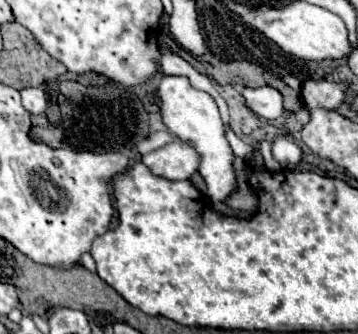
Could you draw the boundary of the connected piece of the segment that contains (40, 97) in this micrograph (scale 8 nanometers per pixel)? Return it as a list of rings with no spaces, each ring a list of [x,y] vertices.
[[[22,88],[20,90],[22,96],[22,106],[30,112],[30,114],[44,114],[46,112],[46,92],[42,88]]]

